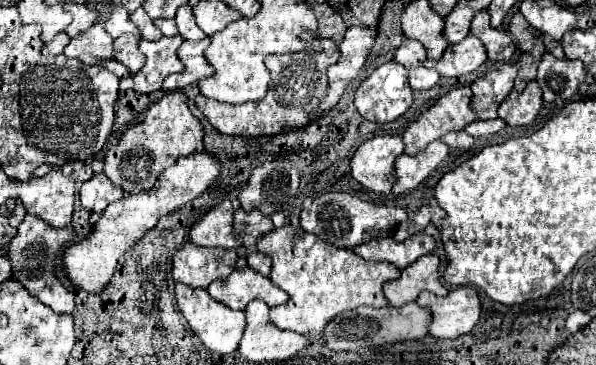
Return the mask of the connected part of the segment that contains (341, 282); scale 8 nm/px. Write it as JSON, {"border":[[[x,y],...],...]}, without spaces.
{"border":[[[300,226],[274,228],[258,242],[260,252],[272,258],[270,280],[288,292],[290,300],[284,306],[270,308],[270,320],[280,330],[292,330],[302,336],[322,334],[324,328],[344,310],[358,306],[388,306],[382,294],[382,284],[400,278],[400,270],[390,262],[368,262],[354,250],[336,248],[330,242],[304,232]]]}

